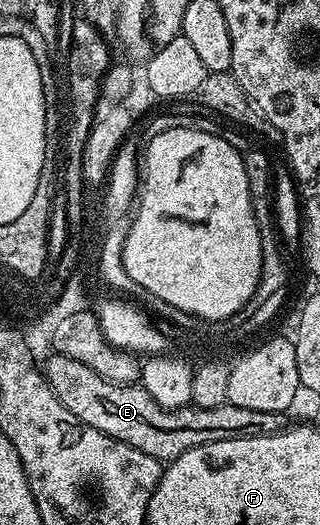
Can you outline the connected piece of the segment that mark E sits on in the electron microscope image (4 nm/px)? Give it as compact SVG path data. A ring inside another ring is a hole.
M49 354L43 363L46 382L55 398L87 426L107 434L111 438L130 444L143 454L151 454L156 460L168 462L179 454L207 442L219 442L227 438L255 438L284 432L286 413L271 410L247 410L243 406L223 403L214 408L164 408L140 386L113 384L107 378L99 378L95 370L60 354Z

